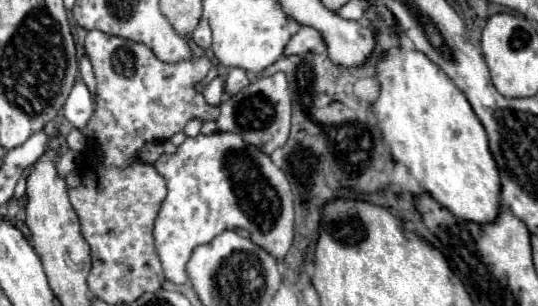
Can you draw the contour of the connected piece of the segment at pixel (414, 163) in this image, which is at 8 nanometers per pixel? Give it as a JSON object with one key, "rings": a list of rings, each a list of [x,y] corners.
{"rings":[[[393,48],[383,62],[377,66],[377,78],[381,82],[379,100],[373,104],[377,114],[383,140],[391,146],[393,160],[405,164],[411,176],[429,192],[441,206],[445,206],[453,216],[469,220],[475,224],[491,224],[497,220],[501,210],[501,174],[489,150],[489,140],[483,124],[475,116],[471,104],[455,84],[447,78],[437,64],[427,60],[423,52]]]}

